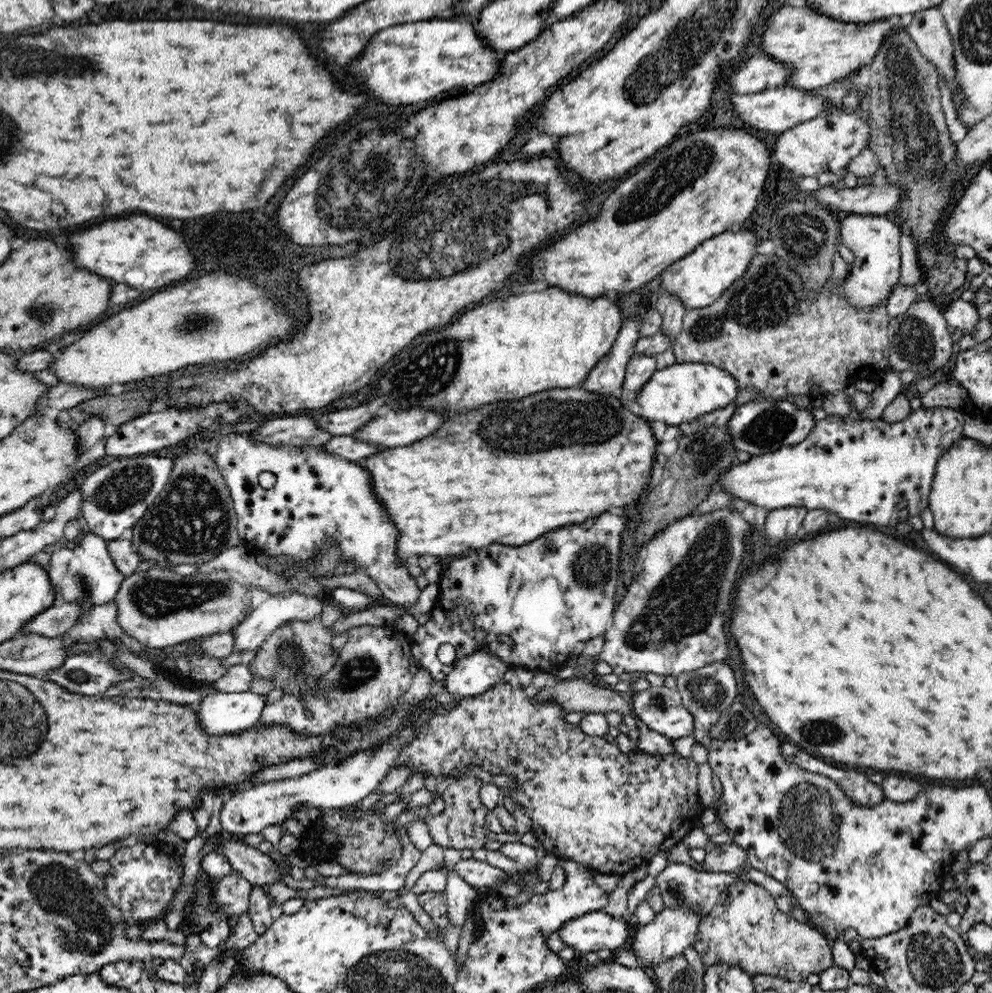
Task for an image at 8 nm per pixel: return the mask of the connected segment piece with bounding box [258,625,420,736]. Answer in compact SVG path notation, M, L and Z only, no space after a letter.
M362 625L351 628L340 648L335 665L324 674L316 690L302 690L300 696L283 695L278 702L264 708L258 726L288 726L292 733L301 736L332 736L338 726L358 726L364 720L374 720L396 706L399 697L412 687L420 670L419 663L411 656L411 637L397 628Z

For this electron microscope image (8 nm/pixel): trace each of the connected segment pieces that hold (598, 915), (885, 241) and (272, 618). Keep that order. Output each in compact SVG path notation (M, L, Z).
M604 910L583 914L564 922L558 935L565 946L578 952L596 952L608 950L613 953L627 948L634 934L635 923L626 924L624 918L610 916Z
M850 214L839 224L839 238L841 243L854 253L854 264L849 269L849 275L841 284L841 296L854 308L861 310L874 310L876 306L886 306L892 288L900 282L901 259L900 238L904 232L901 222L892 214L860 215Z
M300 593L283 594L280 596L272 595L266 601L261 603L255 610L250 612L234 630L232 635L236 639L236 646L234 652L237 654L244 653L248 650L256 650L266 640L268 635L271 635L276 628L284 626L286 622L292 620L299 620L300 622L310 622L316 616L320 616L322 608L327 604L335 604L332 600L320 601L316 597L308 597Z

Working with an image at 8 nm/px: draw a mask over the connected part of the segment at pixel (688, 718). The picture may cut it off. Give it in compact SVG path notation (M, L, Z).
M650 687L629 697L636 719L672 740L694 736L694 716L682 705L679 691Z

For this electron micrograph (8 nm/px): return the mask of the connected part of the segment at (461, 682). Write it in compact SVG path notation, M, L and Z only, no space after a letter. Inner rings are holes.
M488 651L469 654L454 663L454 668L440 684L444 684L448 693L455 697L484 694L503 680L506 670L511 669L508 663Z

